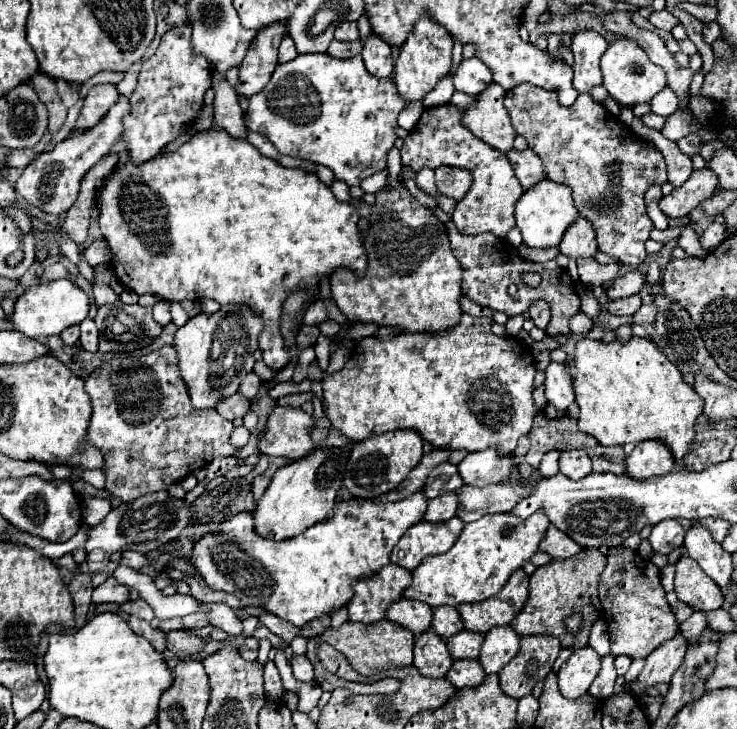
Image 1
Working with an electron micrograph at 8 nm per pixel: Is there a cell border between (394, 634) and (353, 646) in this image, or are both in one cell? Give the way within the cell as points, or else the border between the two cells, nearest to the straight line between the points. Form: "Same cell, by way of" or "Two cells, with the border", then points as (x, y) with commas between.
Same cell, by way of (372, 636)

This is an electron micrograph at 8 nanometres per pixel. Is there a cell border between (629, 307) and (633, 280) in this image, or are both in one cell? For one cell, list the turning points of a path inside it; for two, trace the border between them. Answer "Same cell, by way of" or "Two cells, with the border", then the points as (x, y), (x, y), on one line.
Two cells, with the border (609, 301), (615, 301), (624, 297), (631, 297), (640, 294)

